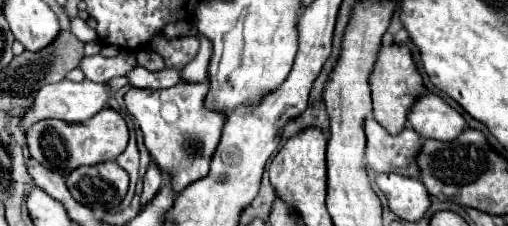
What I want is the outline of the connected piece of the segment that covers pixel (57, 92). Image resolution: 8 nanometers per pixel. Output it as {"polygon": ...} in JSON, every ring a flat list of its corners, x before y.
{"polygon":[[62,79,58,83,50,83,50,85,44,85,36,97,34,97,34,103,24,111,24,115,20,117,20,127,24,131,28,131,34,123,42,121,42,119,62,119,62,121,72,121,72,123,78,123,78,121,86,121,90,119,92,115,96,115,100,109,106,107,106,101,108,101,108,91,104,89,104,83,92,83,88,79,84,79,82,83,74,83,74,81,68,81,68,79]]}

